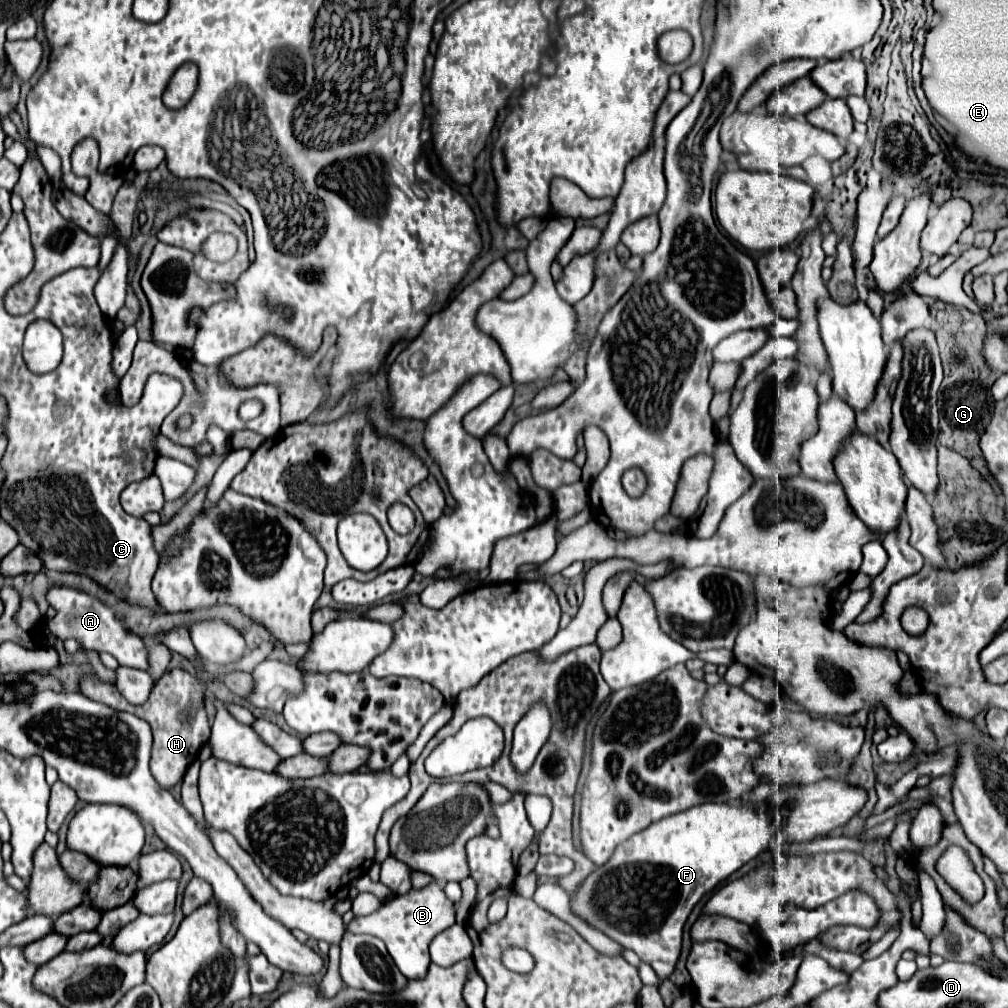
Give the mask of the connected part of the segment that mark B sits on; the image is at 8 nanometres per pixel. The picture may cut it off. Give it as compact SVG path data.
M432 881L424 889L412 889L404 897L394 897L392 901L384 903L378 913L366 917L354 917L348 923L348 929L352 933L368 933L380 937L386 943L386 949L394 959L396 967L402 971L402 975L408 979L422 979L430 965L430 953L428 953L430 941L438 933L452 927L454 923L456 923L454 905L446 901L442 887L436 881Z

